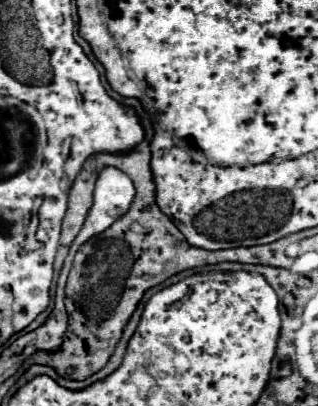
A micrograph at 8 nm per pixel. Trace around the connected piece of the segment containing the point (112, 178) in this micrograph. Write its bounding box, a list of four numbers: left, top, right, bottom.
[63,166,133,270]

